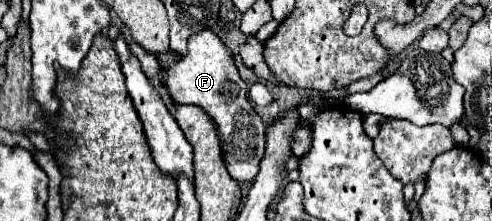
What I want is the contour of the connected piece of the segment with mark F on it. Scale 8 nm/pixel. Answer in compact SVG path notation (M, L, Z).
M209 29L191 35L189 51L181 61L167 67L167 91L175 103L201 107L215 123L221 137L223 161L229 175L239 181L253 181L259 173L259 159L265 151L265 125L247 99L247 85L239 77L231 51Z

